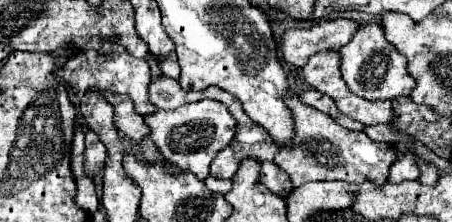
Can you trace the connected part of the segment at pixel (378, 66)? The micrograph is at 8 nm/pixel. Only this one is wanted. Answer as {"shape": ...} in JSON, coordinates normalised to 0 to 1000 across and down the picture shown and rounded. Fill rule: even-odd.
{"shape":[[[801,108],[783,171],[748,225],[757,351],[774,414],[810,450],[872,450],[885,432],[907,432],[920,369],[898,315],[898,261],[872,225],[850,171],[850,135],[832,108]]]}

